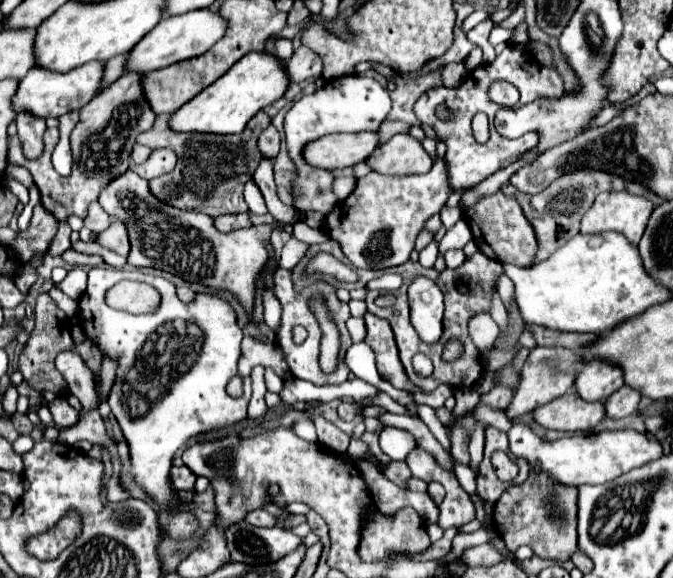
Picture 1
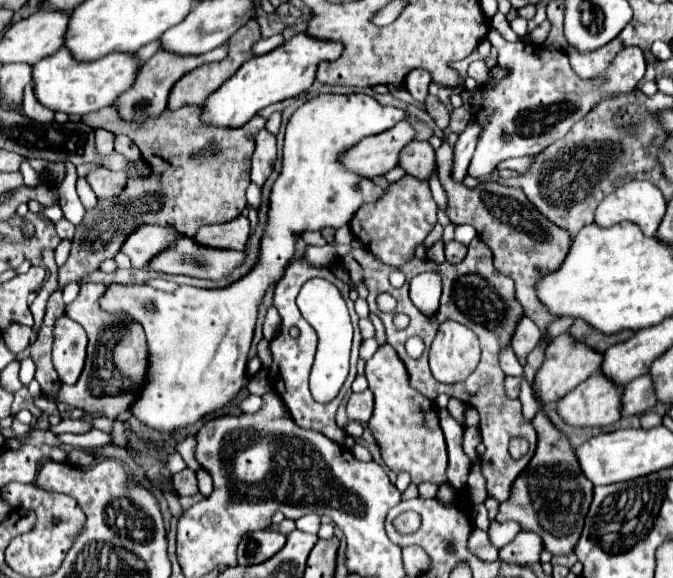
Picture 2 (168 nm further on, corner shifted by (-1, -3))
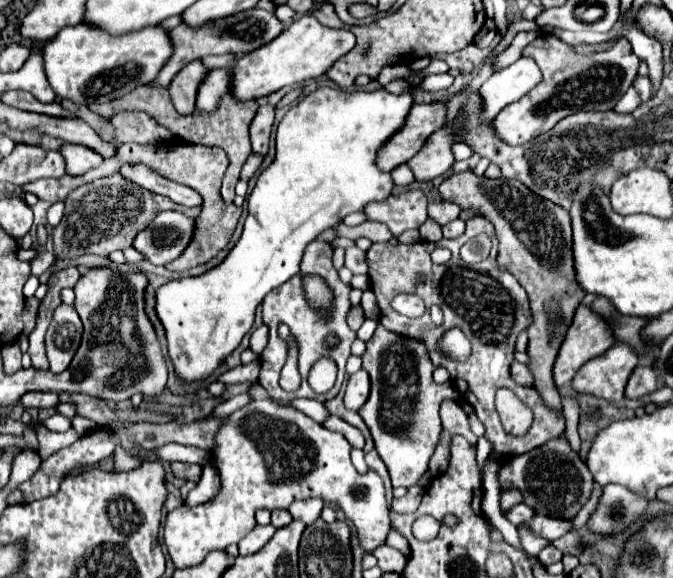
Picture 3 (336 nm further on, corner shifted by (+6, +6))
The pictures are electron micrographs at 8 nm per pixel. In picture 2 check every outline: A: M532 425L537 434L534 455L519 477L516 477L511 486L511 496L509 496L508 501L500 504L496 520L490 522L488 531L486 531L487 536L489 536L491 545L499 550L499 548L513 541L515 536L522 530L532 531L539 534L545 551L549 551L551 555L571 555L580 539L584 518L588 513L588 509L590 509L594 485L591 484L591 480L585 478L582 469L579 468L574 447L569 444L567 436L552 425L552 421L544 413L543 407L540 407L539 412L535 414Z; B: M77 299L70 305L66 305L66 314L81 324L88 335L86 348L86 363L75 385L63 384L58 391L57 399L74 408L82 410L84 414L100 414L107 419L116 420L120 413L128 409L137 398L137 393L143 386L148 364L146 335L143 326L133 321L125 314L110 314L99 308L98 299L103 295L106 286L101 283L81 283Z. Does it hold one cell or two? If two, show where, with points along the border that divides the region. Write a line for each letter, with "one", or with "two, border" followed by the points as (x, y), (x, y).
A: two, border (495, 520), (500, 522), (514, 520), (521, 530)
B: one

